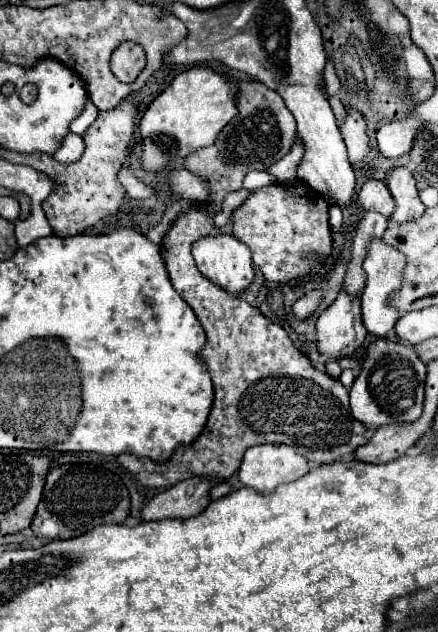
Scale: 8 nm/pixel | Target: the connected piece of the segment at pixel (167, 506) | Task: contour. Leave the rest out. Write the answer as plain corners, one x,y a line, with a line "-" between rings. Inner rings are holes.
188,479
172,489
152,497
140,511
142,521
162,521
162,519
182,519
198,515
210,501
210,483
202,479

